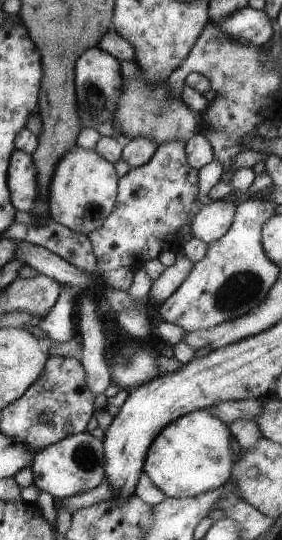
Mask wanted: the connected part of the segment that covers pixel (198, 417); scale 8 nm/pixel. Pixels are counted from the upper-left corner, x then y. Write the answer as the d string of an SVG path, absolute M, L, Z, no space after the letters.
M206 408L187 412L170 421L153 438L146 449L142 471L167 498L193 497L210 489L218 488L221 484L226 484L234 462L231 458L231 436L228 424L217 416L211 415Z

